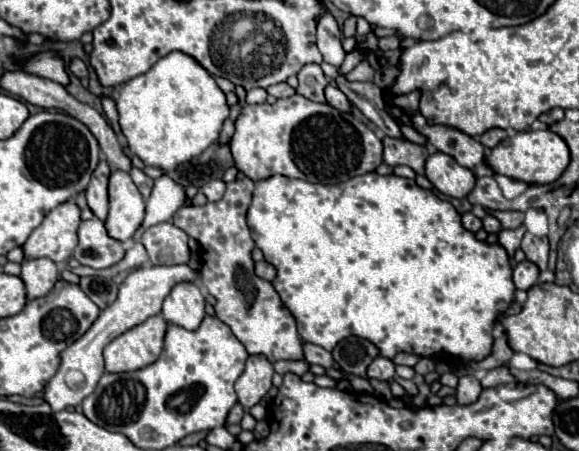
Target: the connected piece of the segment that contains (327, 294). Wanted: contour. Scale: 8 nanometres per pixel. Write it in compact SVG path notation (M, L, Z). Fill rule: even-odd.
M370 172L370 174L362 174L362 176L354 176L354 178L346 180L346 182L342 182L342 186L340 184L332 184L332 186L312 184L306 180L292 180L292 178L274 174L270 178L256 182L254 198L248 208L248 226L252 230L252 238L254 238L256 246L264 252L266 262L274 264L278 270L278 276L274 278L272 284L278 290L278 294L282 296L282 302L286 304L286 308L290 308L290 312L294 314L294 318L298 322L300 338L310 340L312 344L318 344L326 350L332 350L342 338L360 336L360 338L374 342L380 348L380 354L390 356L390 358L394 358L398 352L414 352L414 354L426 356L426 358L450 356L450 358L458 358L464 362L482 360L492 350L492 342L494 342L492 326L494 326L498 314L506 312L506 308L514 300L516 288L514 288L514 282L510 280L512 268L510 268L506 250L498 244L488 246L486 242L476 240L472 232L464 230L464 226L460 222L460 214L454 210L454 206L450 202L440 200L432 190L430 190L430 200L428 200L428 192L422 190L414 180L400 178L394 174L380 176L376 172ZM294 184L304 184L304 192Z

